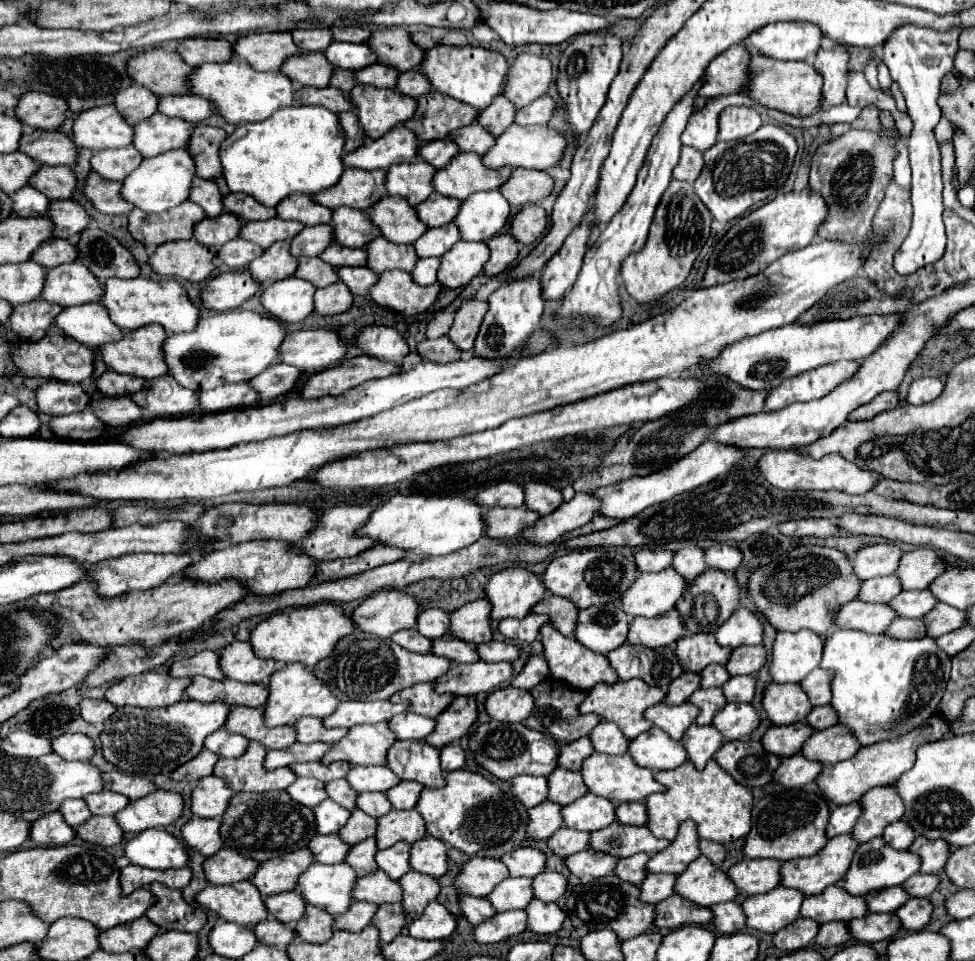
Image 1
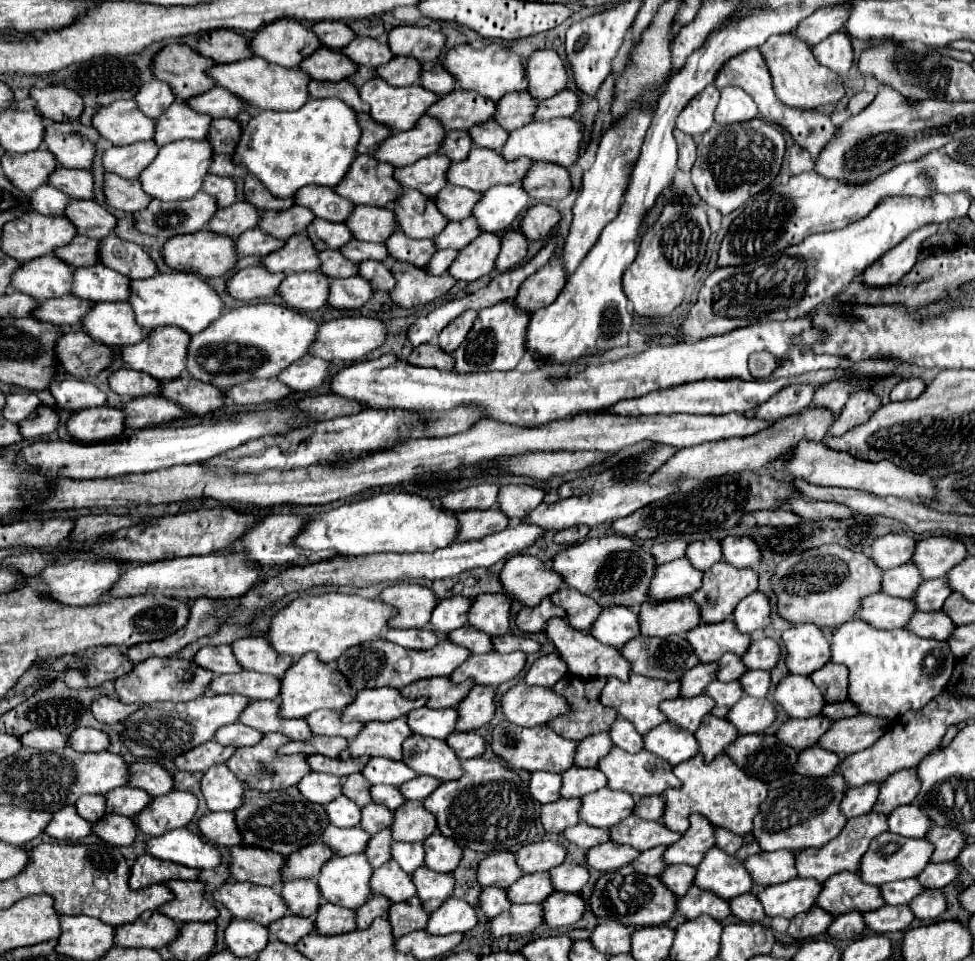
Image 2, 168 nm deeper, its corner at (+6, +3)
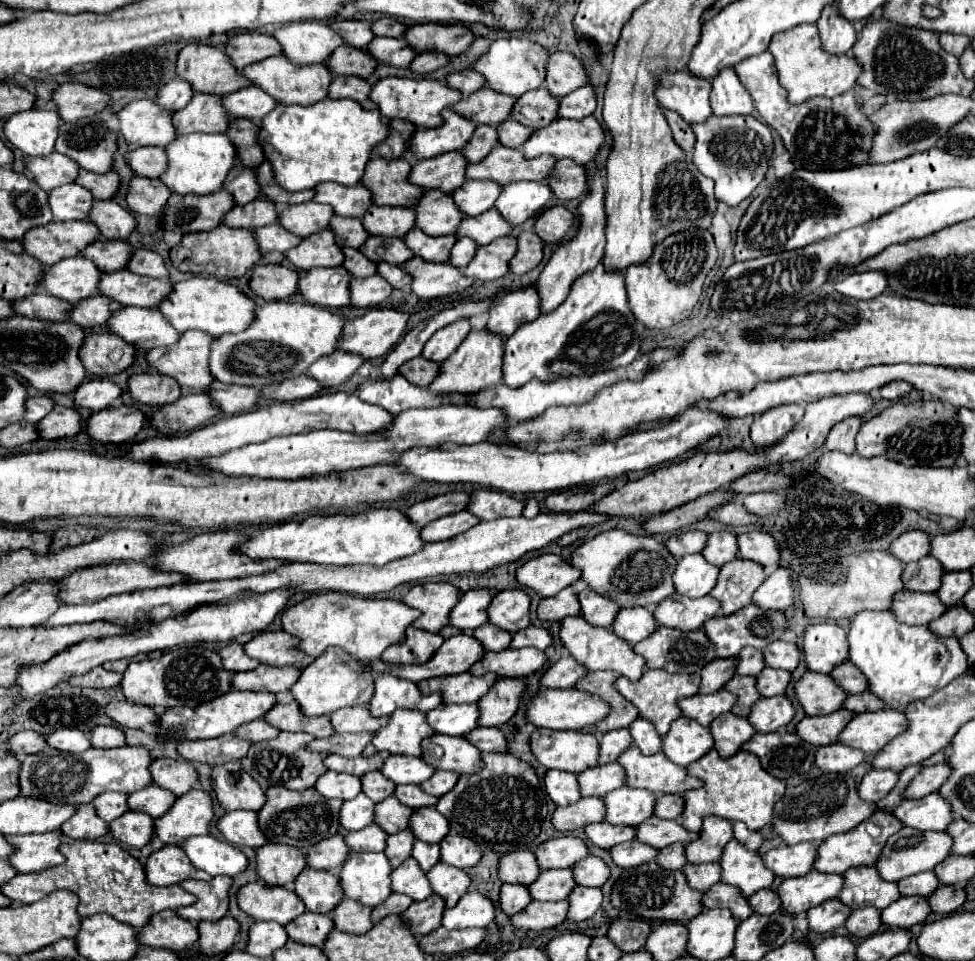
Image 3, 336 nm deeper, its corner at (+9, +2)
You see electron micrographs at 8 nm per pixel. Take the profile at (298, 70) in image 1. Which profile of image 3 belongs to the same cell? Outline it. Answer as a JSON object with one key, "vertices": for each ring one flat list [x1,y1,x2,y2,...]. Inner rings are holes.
{"vertices":[[349,44,337,48,327,62,333,74,347,74,347,76,359,76,359,78,369,78,375,72,377,64,379,62,371,58,367,50,349,48]]}

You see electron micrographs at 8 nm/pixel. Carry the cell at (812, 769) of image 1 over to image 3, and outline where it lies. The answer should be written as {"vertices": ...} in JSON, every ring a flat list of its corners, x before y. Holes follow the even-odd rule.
{"vertices":[[841,742,821,746,815,756,815,766,823,772,849,772,863,762,863,752]]}

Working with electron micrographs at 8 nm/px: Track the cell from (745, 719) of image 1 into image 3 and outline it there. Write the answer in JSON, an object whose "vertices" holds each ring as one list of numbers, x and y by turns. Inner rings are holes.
{"vertices":[[787,696,761,698,749,714,749,722,757,728,757,732,777,732,785,728,793,718,795,706]]}

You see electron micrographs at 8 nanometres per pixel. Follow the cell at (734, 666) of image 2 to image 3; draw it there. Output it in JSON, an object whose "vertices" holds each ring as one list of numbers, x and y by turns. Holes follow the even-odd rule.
{"vertices":[[743,648,741,650,737,674,757,676,763,668,765,668,765,660,763,660,763,652,759,648]]}

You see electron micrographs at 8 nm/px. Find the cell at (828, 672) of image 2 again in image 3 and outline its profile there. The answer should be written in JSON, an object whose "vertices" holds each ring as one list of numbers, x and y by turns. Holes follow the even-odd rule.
{"vertices":[[845,662,841,666,837,666,831,676,835,678,835,682,845,688,849,694,861,694,867,690,867,678,859,672,859,668,855,668,851,662]]}

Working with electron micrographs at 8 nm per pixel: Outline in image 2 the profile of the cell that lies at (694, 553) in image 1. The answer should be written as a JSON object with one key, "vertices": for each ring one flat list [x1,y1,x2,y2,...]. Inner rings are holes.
{"vertices":[[704,539,704,541,690,543,688,549,686,549,686,559,690,559,692,567,698,567,698,571,706,571,716,561,722,559,720,541,716,541,716,539]]}

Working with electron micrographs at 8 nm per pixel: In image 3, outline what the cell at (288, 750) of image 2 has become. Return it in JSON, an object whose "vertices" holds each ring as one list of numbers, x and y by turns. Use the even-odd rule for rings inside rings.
{"vertices":[[359,732,359,734,333,734,331,738,319,738,309,744,315,752,329,752,339,754,345,758,357,758,365,750,365,746,373,740,373,732]]}

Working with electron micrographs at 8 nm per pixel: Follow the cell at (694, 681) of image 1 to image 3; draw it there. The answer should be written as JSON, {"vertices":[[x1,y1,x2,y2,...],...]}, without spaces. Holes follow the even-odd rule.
{"vertices":[[717,658,711,664,707,664,701,672,701,694,711,694,723,688,731,676,735,676,735,668,739,664,739,658]]}

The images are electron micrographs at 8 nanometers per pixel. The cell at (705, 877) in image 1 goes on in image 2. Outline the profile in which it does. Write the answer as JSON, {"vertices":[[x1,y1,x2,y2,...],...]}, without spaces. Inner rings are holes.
{"vertices":[[712,847,706,851,702,863,696,869,694,885,728,901,732,897,748,893,754,883,742,861,722,853,718,847]]}

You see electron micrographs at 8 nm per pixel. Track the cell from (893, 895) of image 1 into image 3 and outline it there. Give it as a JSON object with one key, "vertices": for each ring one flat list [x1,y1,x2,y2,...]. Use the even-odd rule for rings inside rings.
{"vertices":[[919,872,915,876,907,876,903,880,899,880,899,890,903,896,931,896,931,892,935,892,935,888,939,888,941,882,935,876,935,872]]}

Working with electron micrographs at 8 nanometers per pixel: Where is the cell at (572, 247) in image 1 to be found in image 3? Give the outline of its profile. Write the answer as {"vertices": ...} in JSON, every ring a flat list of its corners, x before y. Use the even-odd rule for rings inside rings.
{"vertices":[[535,286,525,290,507,292,489,308,487,332,509,338,521,324,527,324,539,316,539,294]]}

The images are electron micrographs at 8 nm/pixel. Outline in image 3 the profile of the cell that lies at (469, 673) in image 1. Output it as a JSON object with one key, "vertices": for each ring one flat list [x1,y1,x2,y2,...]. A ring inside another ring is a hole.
{"vertices":[[507,648,503,652,487,652,483,660,471,668,473,674,495,672,507,678,523,678,537,672,547,662,545,652,537,648]]}

